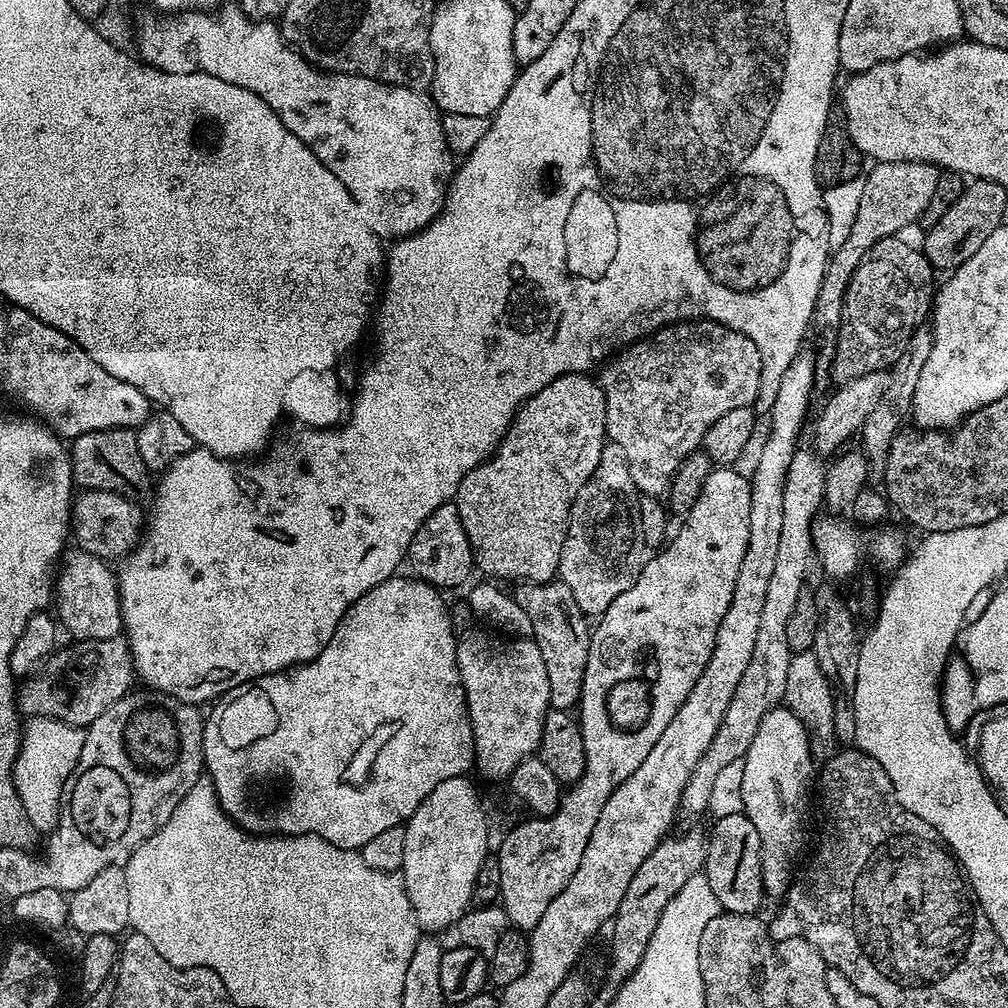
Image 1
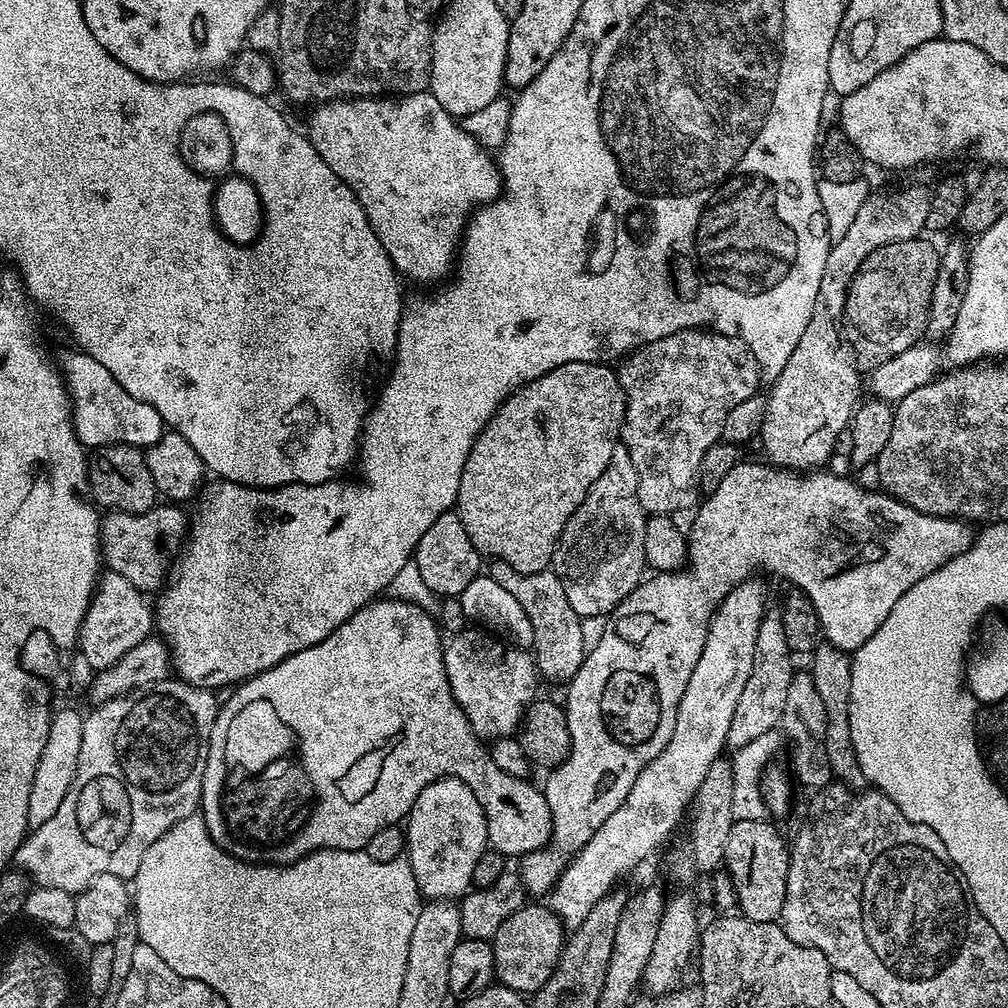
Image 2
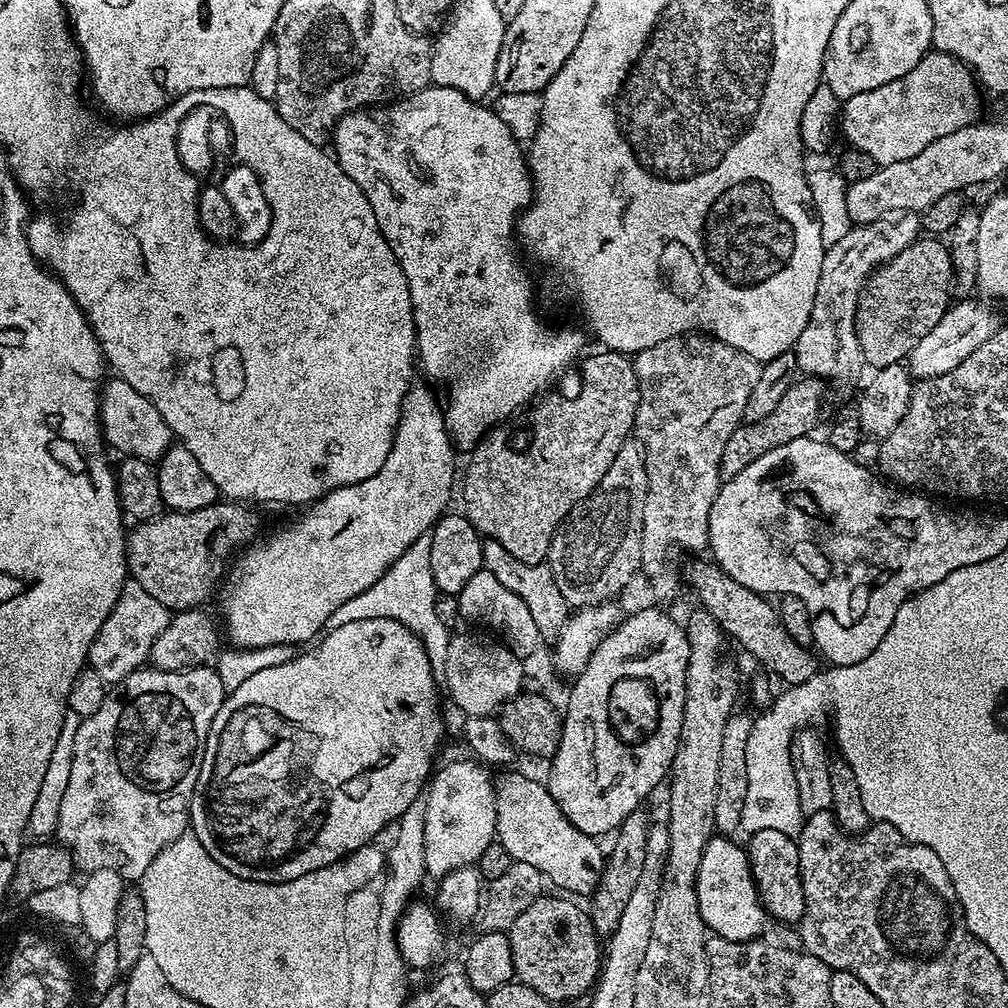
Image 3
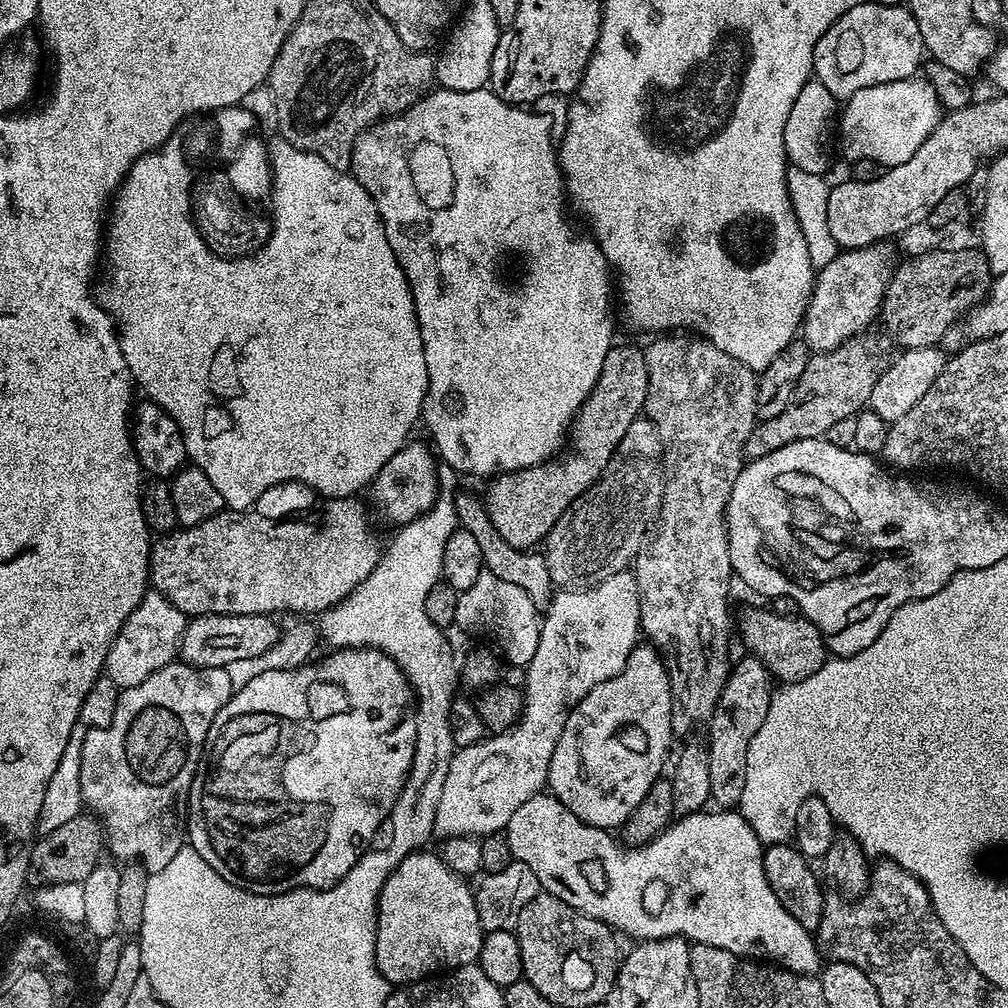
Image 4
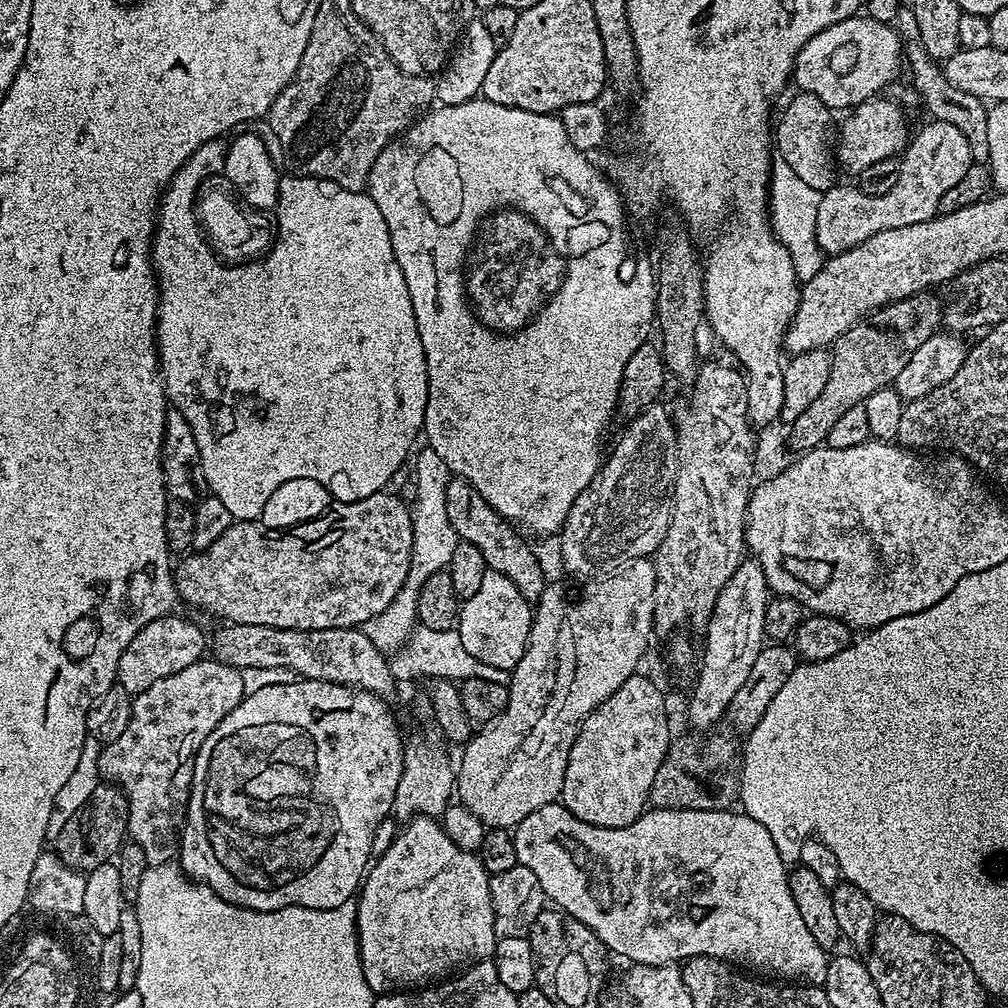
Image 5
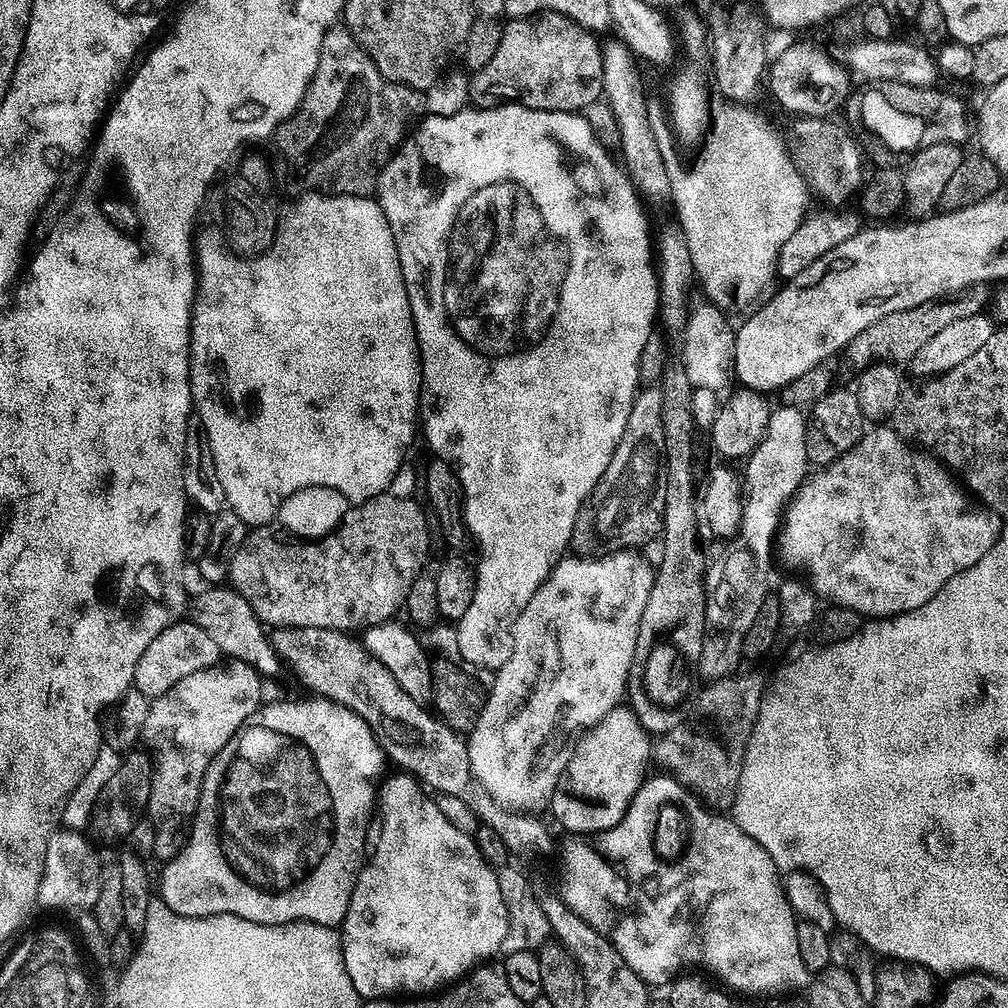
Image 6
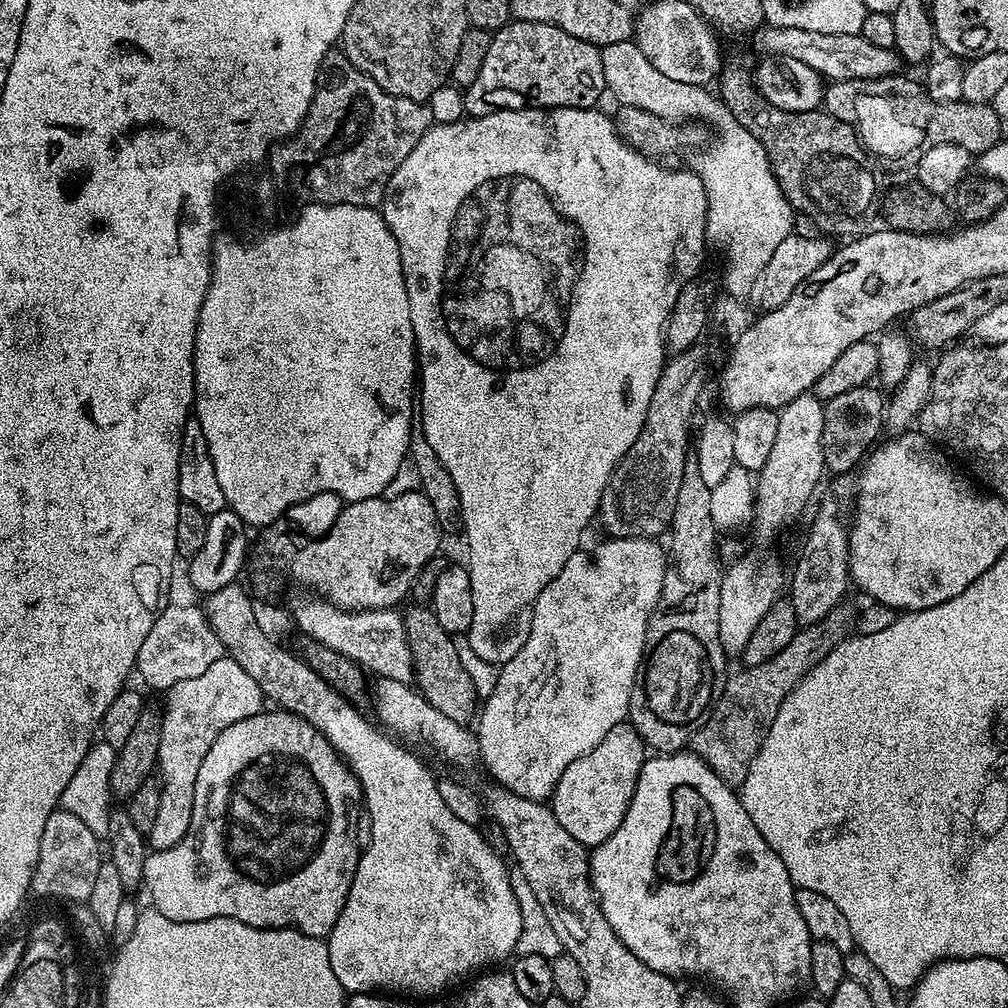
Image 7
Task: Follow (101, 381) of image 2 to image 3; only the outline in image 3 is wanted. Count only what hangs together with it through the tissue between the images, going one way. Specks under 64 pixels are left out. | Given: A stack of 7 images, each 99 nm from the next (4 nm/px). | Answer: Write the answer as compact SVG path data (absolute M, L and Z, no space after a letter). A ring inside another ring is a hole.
M112 378L108 385L103 385L100 392L100 431L104 434L105 445L109 449L117 448L125 457L137 456L140 460L159 461L167 448L171 448L174 437L166 418L130 382Z

